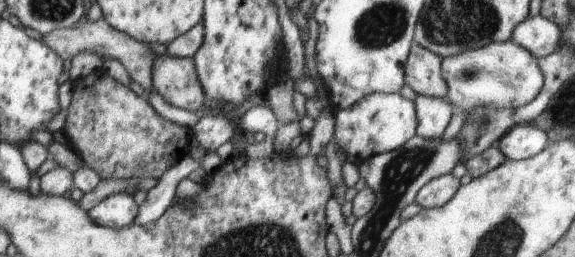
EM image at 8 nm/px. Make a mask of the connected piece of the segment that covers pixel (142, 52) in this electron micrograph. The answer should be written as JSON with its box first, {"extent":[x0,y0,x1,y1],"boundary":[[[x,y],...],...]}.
{"extent":[41,18,157,100],"boundary":[[[88,18],[83,20],[82,24],[75,24],[73,27],[53,30],[48,34],[44,34],[41,41],[51,47],[52,50],[55,50],[56,54],[64,59],[64,62],[72,60],[82,52],[92,52],[95,55],[102,54],[110,59],[119,60],[124,65],[127,78],[142,86],[147,100],[147,96],[150,96],[153,89],[152,70],[154,70],[154,60],[157,56],[157,54],[154,54],[154,50],[150,50],[146,43],[138,42],[128,34],[116,30],[113,26],[108,26],[108,22],[104,19],[98,22],[92,22]]]}

